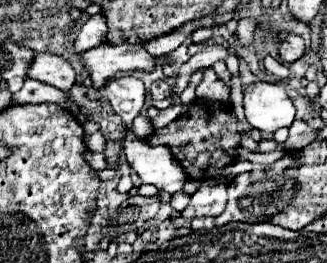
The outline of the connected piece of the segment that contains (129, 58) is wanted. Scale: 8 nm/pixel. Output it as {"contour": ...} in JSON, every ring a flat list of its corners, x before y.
{"contour":[[101,44,81,54,85,68,91,72,91,80,95,88,105,86,107,78,115,76,117,72,153,72,157,66,157,58,153,58,143,44,121,44,121,46,107,46]]}

